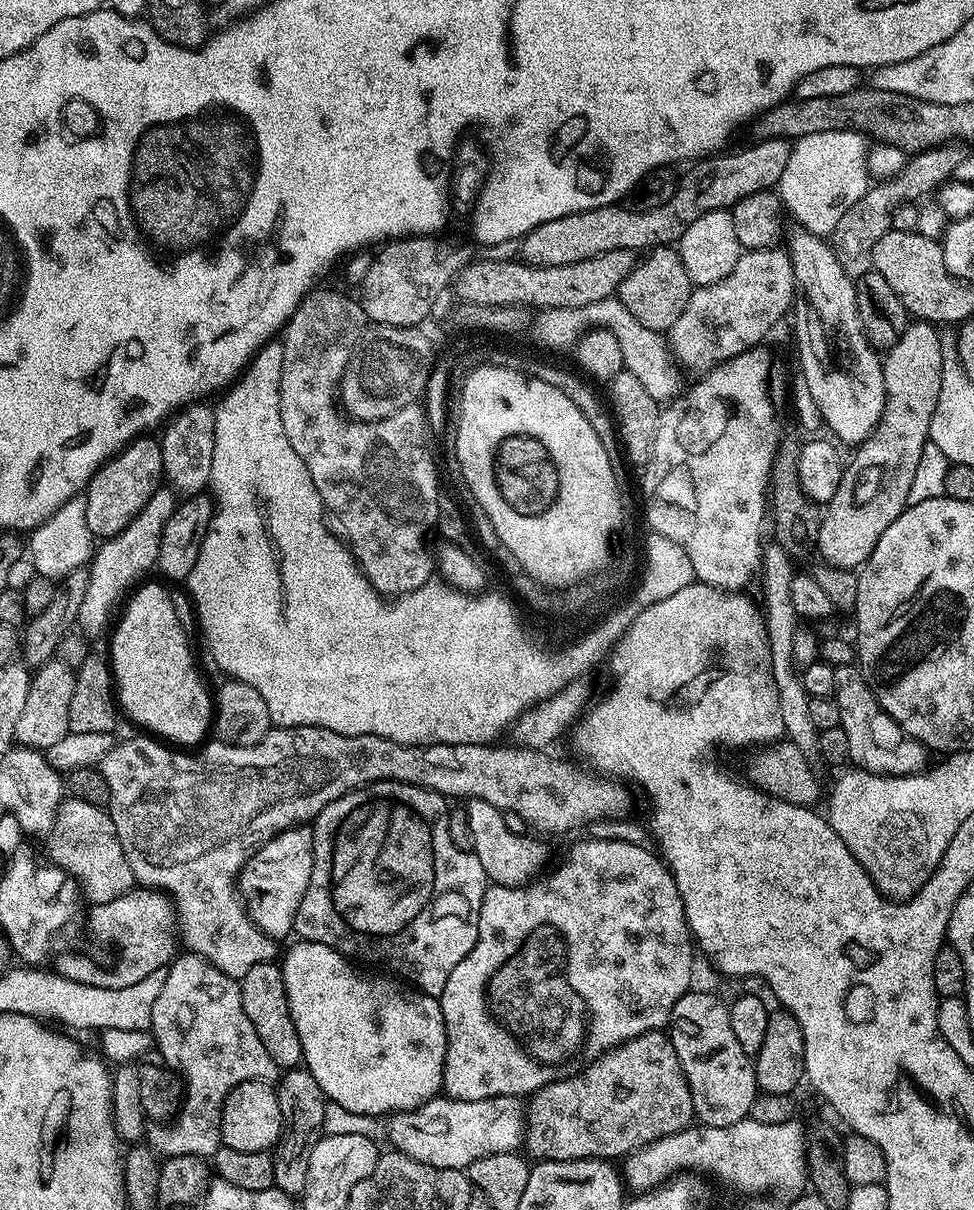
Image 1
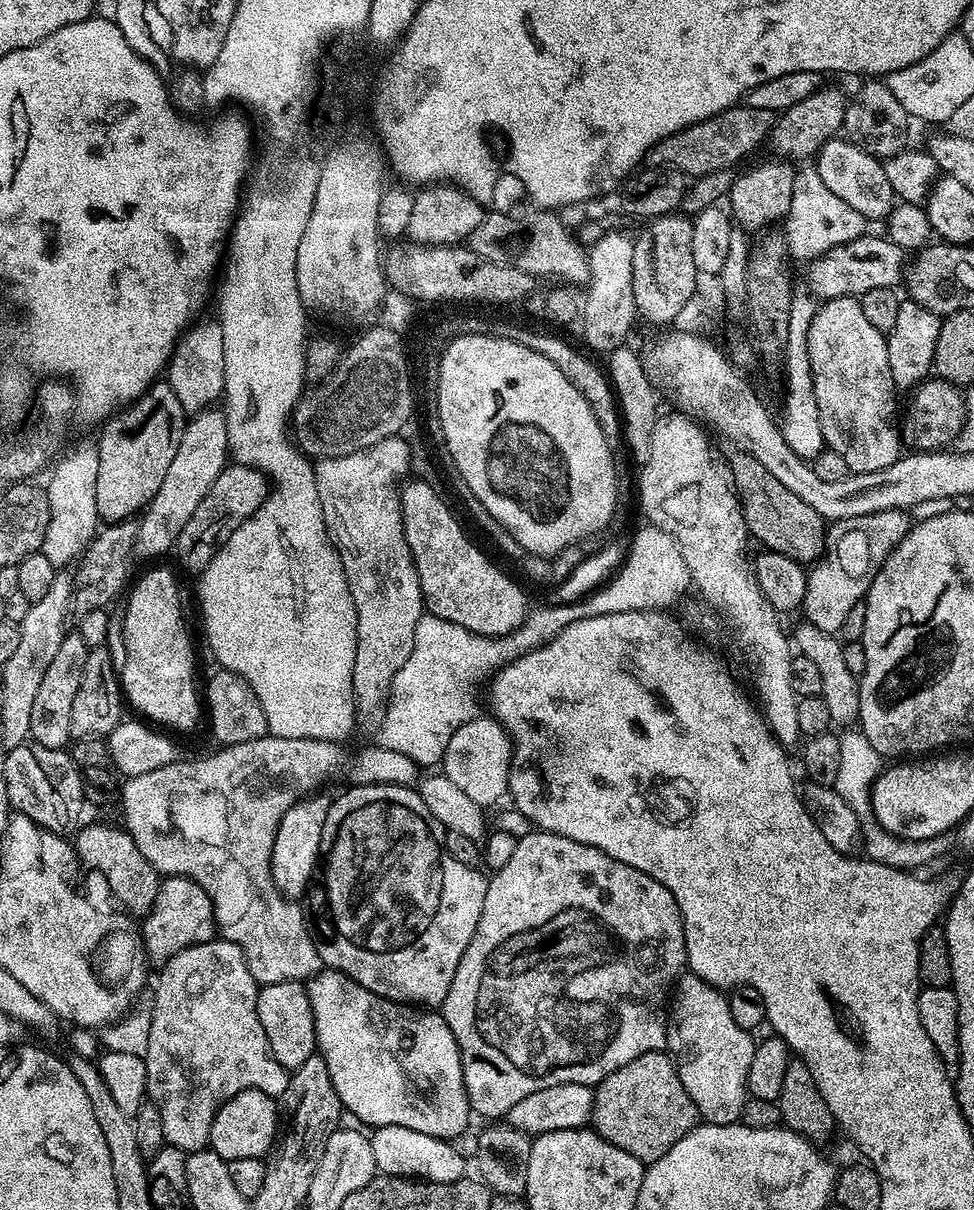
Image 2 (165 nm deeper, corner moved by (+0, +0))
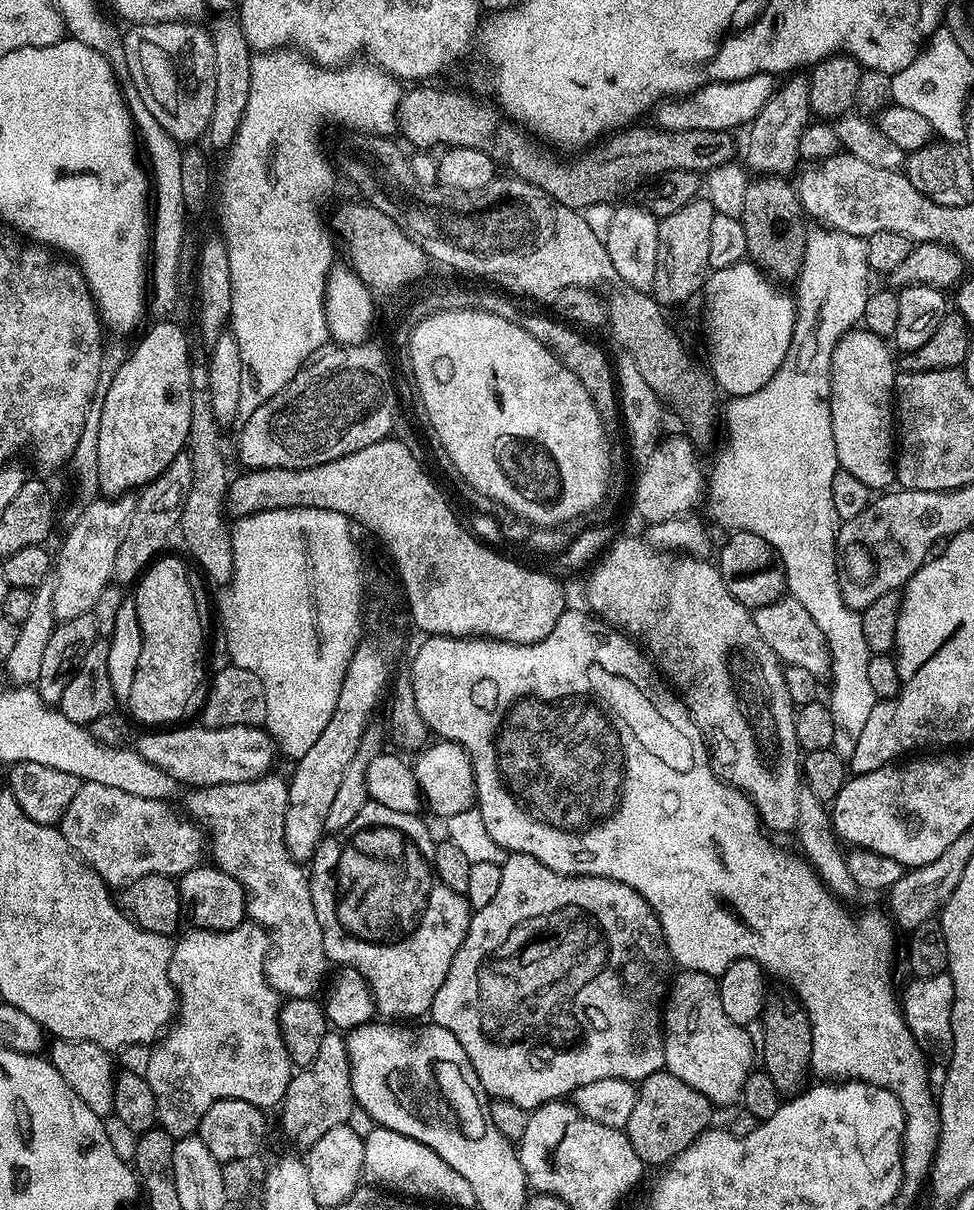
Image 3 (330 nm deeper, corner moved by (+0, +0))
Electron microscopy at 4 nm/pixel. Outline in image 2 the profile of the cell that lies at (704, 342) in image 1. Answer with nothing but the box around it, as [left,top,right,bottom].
[808,236,906,302]

